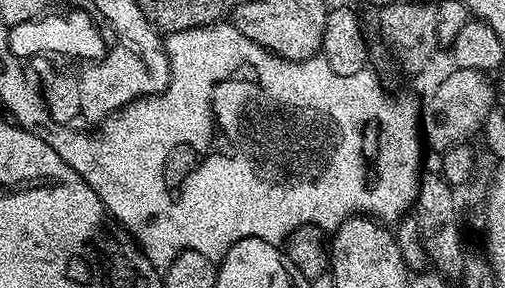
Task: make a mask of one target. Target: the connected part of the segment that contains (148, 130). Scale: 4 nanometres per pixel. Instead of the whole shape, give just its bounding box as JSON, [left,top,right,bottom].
[44,22,424,270]

